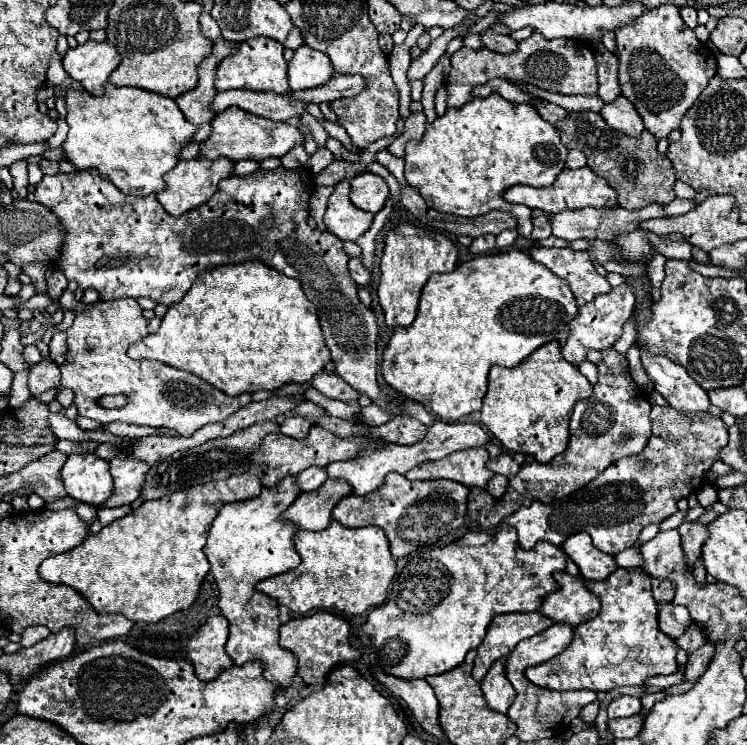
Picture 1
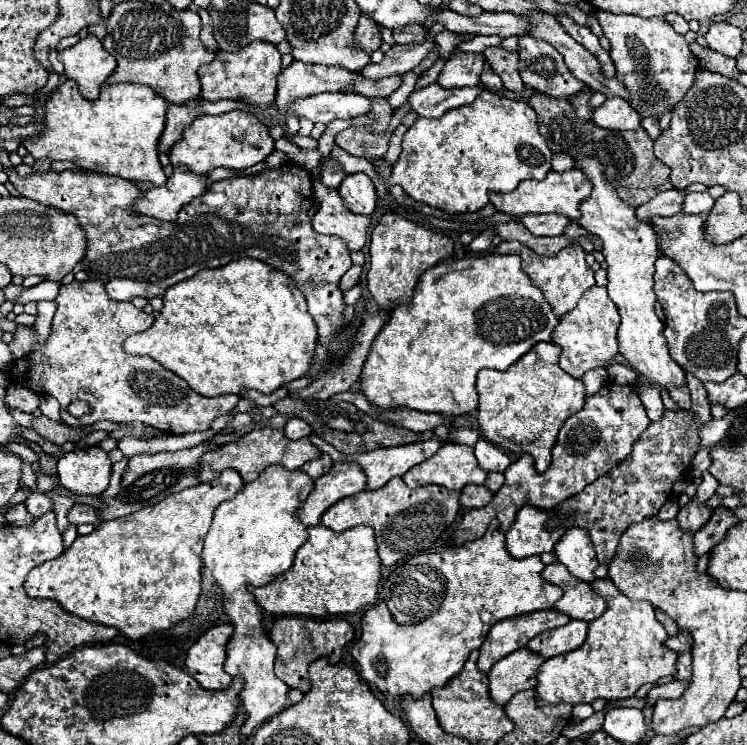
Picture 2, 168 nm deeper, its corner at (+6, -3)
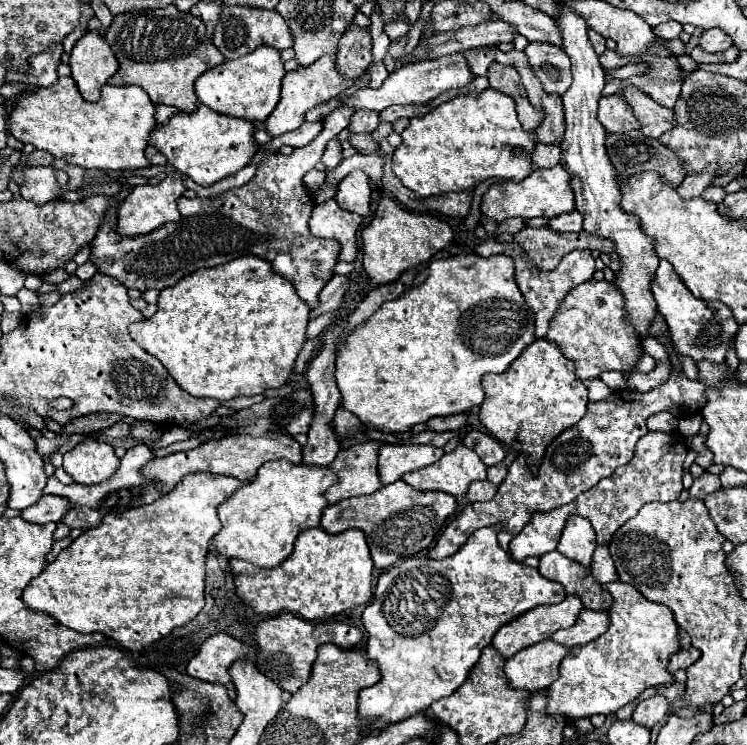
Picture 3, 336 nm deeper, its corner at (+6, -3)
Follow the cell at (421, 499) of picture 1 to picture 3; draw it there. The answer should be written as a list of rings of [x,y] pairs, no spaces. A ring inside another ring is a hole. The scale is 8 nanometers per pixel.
[[[404,481],[384,485],[372,495],[350,497],[328,505],[322,513],[320,527],[326,533],[342,533],[348,529],[360,529],[366,533],[370,545],[370,557],[374,567],[386,569],[400,559],[414,557],[418,551],[430,547],[430,543],[442,533],[448,517],[456,511],[456,499],[438,491],[416,491]]]

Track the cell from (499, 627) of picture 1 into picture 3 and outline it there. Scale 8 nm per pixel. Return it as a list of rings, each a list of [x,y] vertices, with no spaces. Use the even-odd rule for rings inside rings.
[[[568,595],[568,597],[566,597],[562,603],[558,603],[558,605],[542,605],[542,607],[536,607],[536,609],[532,609],[532,611],[526,611],[526,613],[520,615],[518,619],[502,625],[502,629],[494,635],[492,645],[494,645],[504,657],[512,657],[512,655],[516,655],[520,649],[526,649],[526,647],[530,647],[530,645],[536,645],[536,643],[548,639],[554,631],[572,627],[580,611],[582,611],[582,601],[578,599],[578,595]]]

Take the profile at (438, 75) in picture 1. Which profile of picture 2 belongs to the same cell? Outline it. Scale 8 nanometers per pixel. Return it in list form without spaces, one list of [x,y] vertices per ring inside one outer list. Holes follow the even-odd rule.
[[[442,31],[442,33],[438,33],[436,35],[436,43],[438,43],[438,47],[440,47],[440,59],[448,59],[452,53],[454,53],[454,49],[456,49],[456,45],[458,43],[462,43],[462,41],[470,41],[474,35],[464,35],[464,33],[450,33],[450,31]]]

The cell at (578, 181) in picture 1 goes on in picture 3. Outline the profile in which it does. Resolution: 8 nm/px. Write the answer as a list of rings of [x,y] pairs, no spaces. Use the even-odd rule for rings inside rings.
[[[558,165],[550,169],[534,169],[526,179],[520,183],[514,181],[504,181],[504,183],[494,183],[482,197],[480,203],[480,213],[488,215],[496,223],[502,223],[504,219],[510,217],[556,217],[562,213],[574,211],[574,191],[570,187],[570,175]]]

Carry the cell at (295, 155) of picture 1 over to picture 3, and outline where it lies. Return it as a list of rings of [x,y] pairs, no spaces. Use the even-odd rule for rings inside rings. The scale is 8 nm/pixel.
[[[324,55],[322,59],[318,59],[318,63],[312,63],[308,67],[300,67],[292,73],[286,73],[284,81],[282,81],[282,95],[278,101],[278,107],[270,113],[270,119],[266,119],[264,129],[270,137],[278,137],[284,135],[288,131],[298,129],[304,123],[304,115],[306,111],[310,111],[312,107],[336,97],[338,93],[342,93],[344,89],[352,87],[356,83],[356,79],[344,79],[336,67],[334,67],[334,59]]]

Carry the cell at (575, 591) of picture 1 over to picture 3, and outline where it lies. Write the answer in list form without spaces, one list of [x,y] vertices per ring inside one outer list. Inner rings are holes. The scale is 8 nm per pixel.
[[[560,551],[542,555],[538,563],[538,571],[546,579],[562,583],[568,593],[576,593],[582,599],[584,607],[588,609],[608,611],[614,601],[612,595],[598,581],[592,579],[590,567],[582,567],[572,559],[566,559]]]

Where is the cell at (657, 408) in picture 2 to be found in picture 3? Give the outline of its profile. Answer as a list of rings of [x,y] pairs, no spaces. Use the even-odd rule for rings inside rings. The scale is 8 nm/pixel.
[[[664,411],[664,413],[656,413],[656,415],[648,417],[646,425],[650,431],[668,431],[670,433],[670,431],[678,429],[678,419],[672,413]]]

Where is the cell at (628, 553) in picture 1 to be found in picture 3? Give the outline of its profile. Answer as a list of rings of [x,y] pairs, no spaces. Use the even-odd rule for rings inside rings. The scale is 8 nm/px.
[[[598,545],[594,555],[592,555],[592,565],[590,565],[594,579],[598,583],[610,583],[610,581],[618,581],[618,573],[614,569],[614,563],[608,555],[608,547],[606,545]]]

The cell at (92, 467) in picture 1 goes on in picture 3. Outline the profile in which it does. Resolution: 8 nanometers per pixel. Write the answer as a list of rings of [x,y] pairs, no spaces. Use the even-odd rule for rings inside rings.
[[[88,437],[78,443],[72,451],[64,453],[64,471],[74,477],[76,483],[94,485],[110,479],[118,469],[120,459],[114,447],[102,439]]]

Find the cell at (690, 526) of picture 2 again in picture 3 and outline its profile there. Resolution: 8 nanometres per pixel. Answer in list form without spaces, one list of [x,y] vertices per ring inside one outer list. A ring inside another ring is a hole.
[[[704,471],[698,479],[694,479],[694,483],[692,483],[692,487],[690,487],[690,497],[704,499],[704,495],[714,493],[714,491],[718,491],[720,487],[722,487],[722,485],[720,485],[718,475],[712,475],[712,473]]]

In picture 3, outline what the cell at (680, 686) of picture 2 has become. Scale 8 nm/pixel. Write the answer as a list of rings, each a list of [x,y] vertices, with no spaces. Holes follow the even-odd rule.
[[[654,695],[652,699],[648,701],[642,701],[634,713],[632,713],[632,721],[642,725],[642,727],[648,727],[652,729],[658,721],[662,721],[662,717],[668,713],[668,703],[664,697],[660,695]]]

